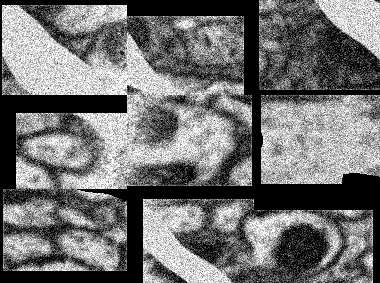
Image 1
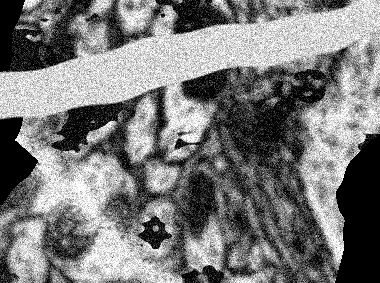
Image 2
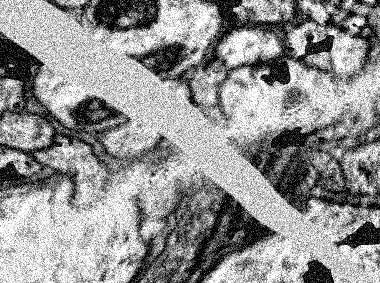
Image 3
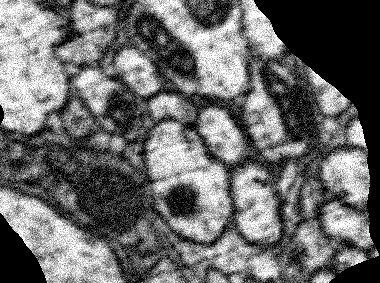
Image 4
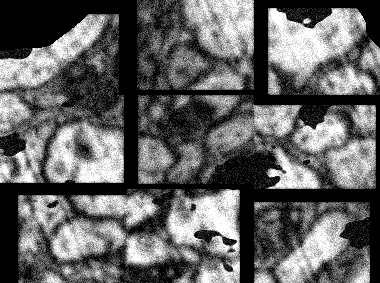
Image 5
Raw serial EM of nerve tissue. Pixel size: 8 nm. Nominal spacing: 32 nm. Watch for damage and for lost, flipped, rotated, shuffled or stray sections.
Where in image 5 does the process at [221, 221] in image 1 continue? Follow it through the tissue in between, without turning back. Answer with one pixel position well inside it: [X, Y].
[191, 154]

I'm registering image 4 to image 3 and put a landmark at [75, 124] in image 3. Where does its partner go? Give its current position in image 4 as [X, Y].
[129, 18]

